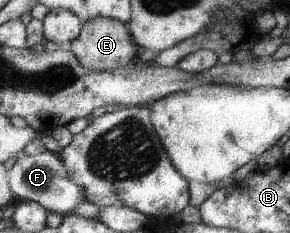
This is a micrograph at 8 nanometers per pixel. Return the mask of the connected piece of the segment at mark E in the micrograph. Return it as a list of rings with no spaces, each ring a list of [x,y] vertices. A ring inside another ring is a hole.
[[[97,17],[87,21],[81,35],[69,47],[80,64],[89,72],[113,72],[131,64],[137,54],[137,45],[131,41],[132,33],[127,23],[108,17]]]

